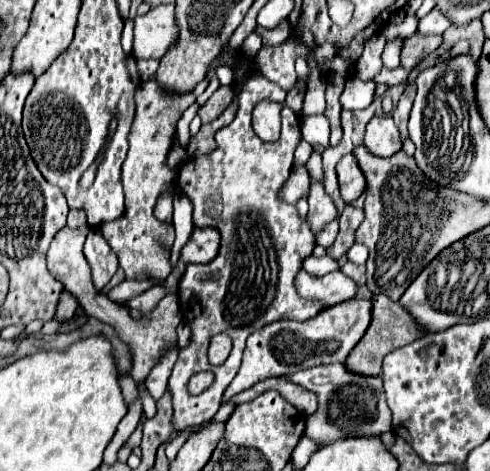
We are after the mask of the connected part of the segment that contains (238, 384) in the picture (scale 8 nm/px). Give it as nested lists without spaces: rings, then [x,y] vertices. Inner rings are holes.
[[[349,299],[345,303],[323,309],[321,313],[317,313],[313,319],[307,321],[275,321],[261,327],[247,339],[241,369],[225,389],[223,405],[237,393],[253,387],[255,383],[267,377],[289,375],[325,363],[343,363],[351,353],[351,349],[363,337],[365,329],[369,327],[369,321],[371,321],[371,301]]]

